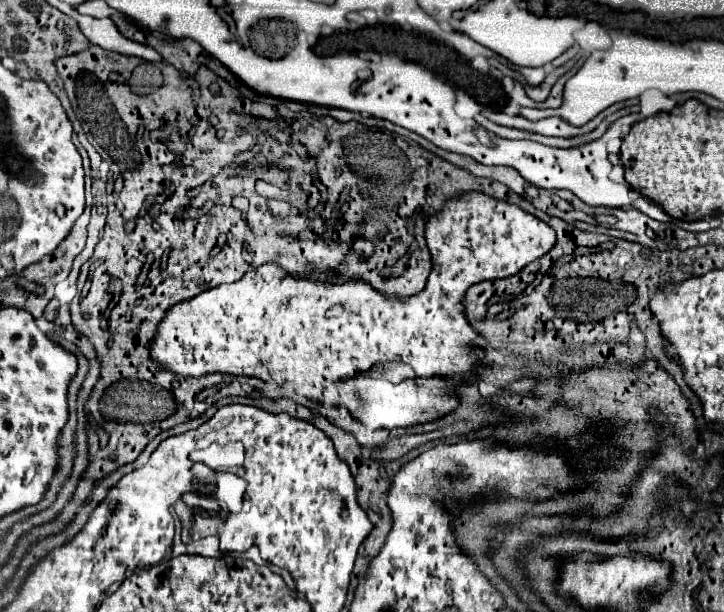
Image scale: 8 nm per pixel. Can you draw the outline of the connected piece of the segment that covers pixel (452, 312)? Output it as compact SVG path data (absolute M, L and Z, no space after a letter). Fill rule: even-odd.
M462 192L460 196L450 198L440 212L428 218L426 244L430 246L432 272L424 292L408 298L406 302L386 298L366 282L350 280L318 284L316 280L294 280L278 264L264 264L234 284L222 284L194 296L192 300L172 306L160 322L158 336L152 342L152 360L182 376L198 378L212 372L256 376L270 386L292 394L292 400L308 400L312 404L342 406L346 396L354 396L352 416L368 430L406 428L436 420L446 410L458 406L458 400L452 396L454 384L472 370L474 362L482 354L482 348L474 346L478 334L470 328L464 318L464 306L460 306L464 292L476 282L514 276L530 262L542 258L544 252L554 248L556 232L522 208L504 204L504 200L496 200L480 192ZM392 358L400 358L410 364L416 376L406 378L400 384L372 376L376 364L390 362Z

